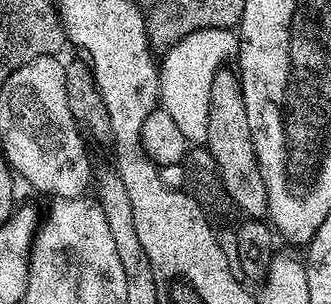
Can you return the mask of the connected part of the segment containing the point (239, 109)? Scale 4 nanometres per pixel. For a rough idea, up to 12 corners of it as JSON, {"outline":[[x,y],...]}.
{"outline":[[212,79],[205,147],[243,216],[265,220],[268,193],[242,80]]}

